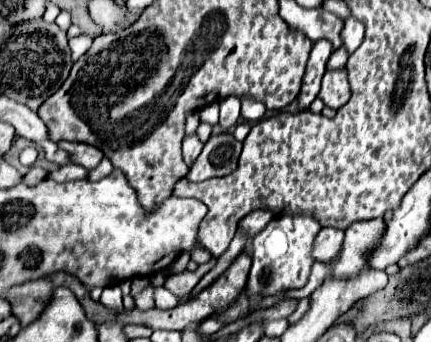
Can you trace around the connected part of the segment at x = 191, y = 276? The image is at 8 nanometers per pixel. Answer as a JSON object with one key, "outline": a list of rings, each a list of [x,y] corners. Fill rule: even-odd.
{"outline":[[[212,257],[208,263],[200,265],[198,271],[194,271],[194,273],[192,273],[192,271],[184,271],[184,273],[178,273],[178,275],[168,275],[164,287],[166,287],[170,293],[178,295],[178,297],[186,297],[186,295],[192,291],[192,287],[200,281],[200,277],[202,277],[204,273],[208,273],[214,265],[216,265],[216,257]]]}

